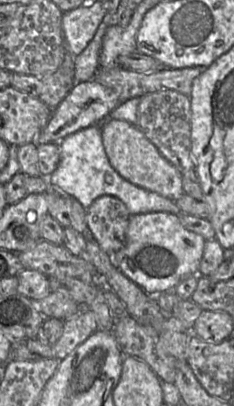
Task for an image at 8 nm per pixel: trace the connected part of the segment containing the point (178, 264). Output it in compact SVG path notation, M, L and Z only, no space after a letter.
M150 212L131 215L122 249L110 255L114 264L146 293L175 290L184 279L198 275L206 240L183 226L179 215Z

